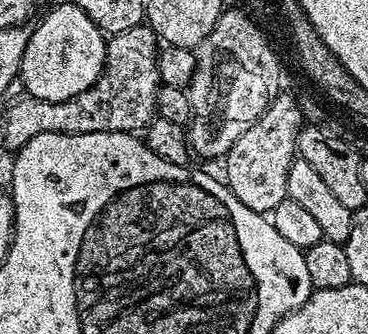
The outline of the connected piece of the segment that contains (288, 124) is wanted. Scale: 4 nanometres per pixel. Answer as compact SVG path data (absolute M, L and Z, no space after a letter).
M279 93L264 115L248 128L227 152L226 183L240 202L263 214L273 213L286 200L288 170L297 155L299 130L304 126L302 112L290 94Z

